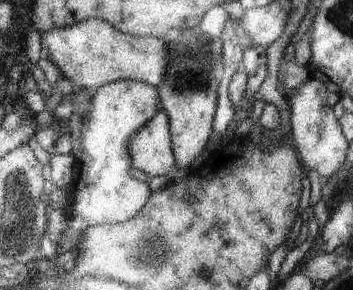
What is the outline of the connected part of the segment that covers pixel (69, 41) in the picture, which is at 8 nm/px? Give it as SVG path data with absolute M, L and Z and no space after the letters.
M87 18L60 28L48 29L40 35L40 47L52 64L67 78L75 88L85 90L90 96L103 84L115 80L135 80L148 83L154 88L163 77L164 67L168 65L168 41L153 36L132 36L116 30L110 23L99 18Z

